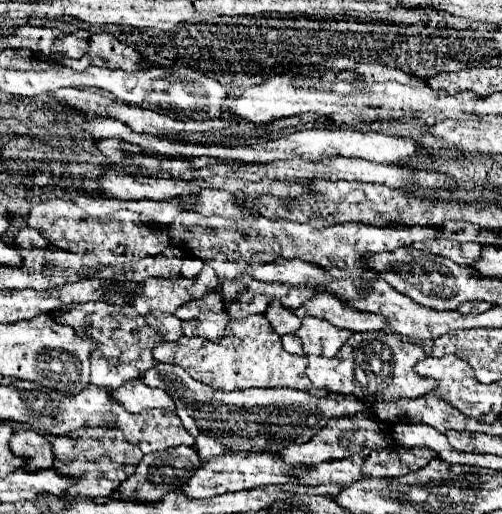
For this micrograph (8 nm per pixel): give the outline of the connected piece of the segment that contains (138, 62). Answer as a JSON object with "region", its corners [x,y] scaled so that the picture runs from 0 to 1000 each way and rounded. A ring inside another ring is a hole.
{"region":[[[197,62],[181,70],[177,101],[157,117],[125,117],[125,125],[145,136],[169,136],[173,128],[209,128],[209,132],[245,132],[265,140],[277,132],[293,132],[293,125],[273,109],[273,101],[245,82],[237,82],[217,62]]]}

